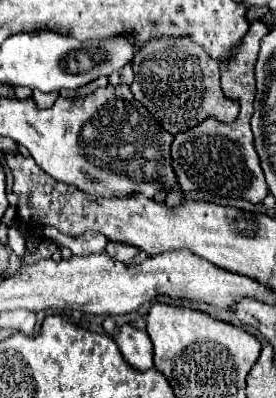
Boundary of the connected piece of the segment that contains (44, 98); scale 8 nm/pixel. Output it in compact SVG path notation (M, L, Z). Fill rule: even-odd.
M33 90L33 102L35 102L35 106L37 108L49 108L57 98L59 98L59 92L49 92L49 94L45 94L45 92L39 92L39 90Z

